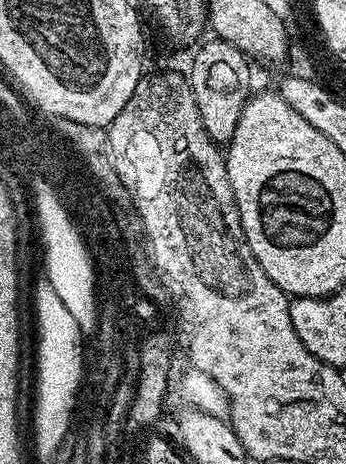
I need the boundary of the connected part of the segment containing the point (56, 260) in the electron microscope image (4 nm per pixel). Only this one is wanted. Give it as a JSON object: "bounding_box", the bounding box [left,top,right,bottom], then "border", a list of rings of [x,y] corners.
{"bounding_box":[29,182,93,324],"border":[[[35,182],[35,188],[29,194],[33,199],[45,248],[45,277],[53,284],[57,295],[70,313],[75,314],[81,324],[91,324],[91,314],[93,314],[91,312],[91,274],[89,274],[89,264],[87,264],[85,252],[79,244],[79,238],[73,232],[69,220],[65,218],[61,206],[57,204],[57,200],[47,184]]]}

